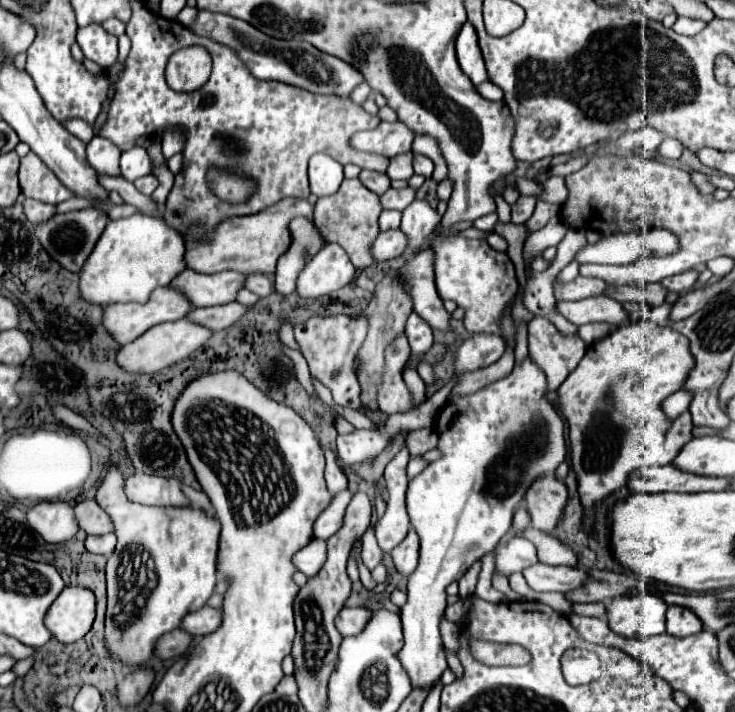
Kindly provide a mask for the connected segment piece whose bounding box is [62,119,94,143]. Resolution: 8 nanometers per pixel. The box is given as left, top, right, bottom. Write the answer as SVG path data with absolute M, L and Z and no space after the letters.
M72 119L72 123L62 123L72 135L76 135L78 139L82 139L84 143L88 143L92 137L94 137L94 133L92 133L92 127L88 127L88 123L84 123L84 121L80 121L80 119Z

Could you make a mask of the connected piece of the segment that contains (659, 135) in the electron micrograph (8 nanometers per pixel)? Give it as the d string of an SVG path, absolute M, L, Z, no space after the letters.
M642 127L640 131L634 131L634 133L628 133L624 137L618 139L618 147L622 151L638 151L638 149L644 149L644 151L656 151L660 147L660 143L666 139L666 135L654 127Z

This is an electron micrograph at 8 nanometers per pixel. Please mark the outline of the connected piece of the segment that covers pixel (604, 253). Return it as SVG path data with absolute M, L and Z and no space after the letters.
M652 229L648 233L632 231L626 235L602 237L594 245L582 247L574 261L596 261L626 265L636 261L640 255L668 255L678 249L678 239L664 229Z

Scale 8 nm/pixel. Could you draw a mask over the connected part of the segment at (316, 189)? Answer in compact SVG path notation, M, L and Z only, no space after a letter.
M324 153L312 155L308 165L308 175L310 175L310 191L318 197L332 195L344 181L342 165Z

